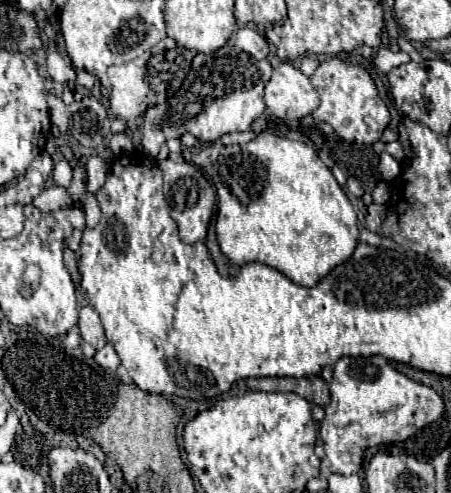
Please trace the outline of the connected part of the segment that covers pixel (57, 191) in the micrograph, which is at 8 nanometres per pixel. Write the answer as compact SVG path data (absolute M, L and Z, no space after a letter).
M51 187L51 189L43 189L35 199L33 205L37 209L43 211L57 211L57 209L67 209L73 205L73 199L69 197L67 189L63 187Z

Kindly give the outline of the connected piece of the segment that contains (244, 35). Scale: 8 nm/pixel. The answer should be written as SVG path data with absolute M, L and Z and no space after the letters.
M243 27L235 33L235 45L247 53L251 53L255 59L267 59L269 55L269 43L265 41L265 37L251 29L251 27Z

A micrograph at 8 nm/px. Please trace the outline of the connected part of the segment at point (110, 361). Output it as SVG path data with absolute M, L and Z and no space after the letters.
M107 343L103 349L99 349L99 351L95 353L95 361L97 361L103 369L111 369L111 371L115 371L115 369L121 365L119 355L115 353L113 345L109 345L109 343Z

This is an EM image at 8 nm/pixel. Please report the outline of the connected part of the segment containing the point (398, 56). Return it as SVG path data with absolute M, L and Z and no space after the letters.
M379 49L375 51L375 67L383 73L389 73L391 69L403 65L403 63L409 63L409 55L399 51L399 53L393 53L389 49Z

